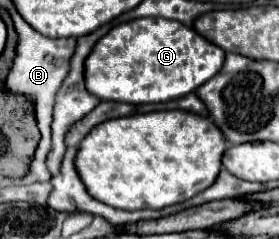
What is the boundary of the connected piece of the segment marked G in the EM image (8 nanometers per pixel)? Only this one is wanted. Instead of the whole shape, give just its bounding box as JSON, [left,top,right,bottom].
[84,19,224,103]

